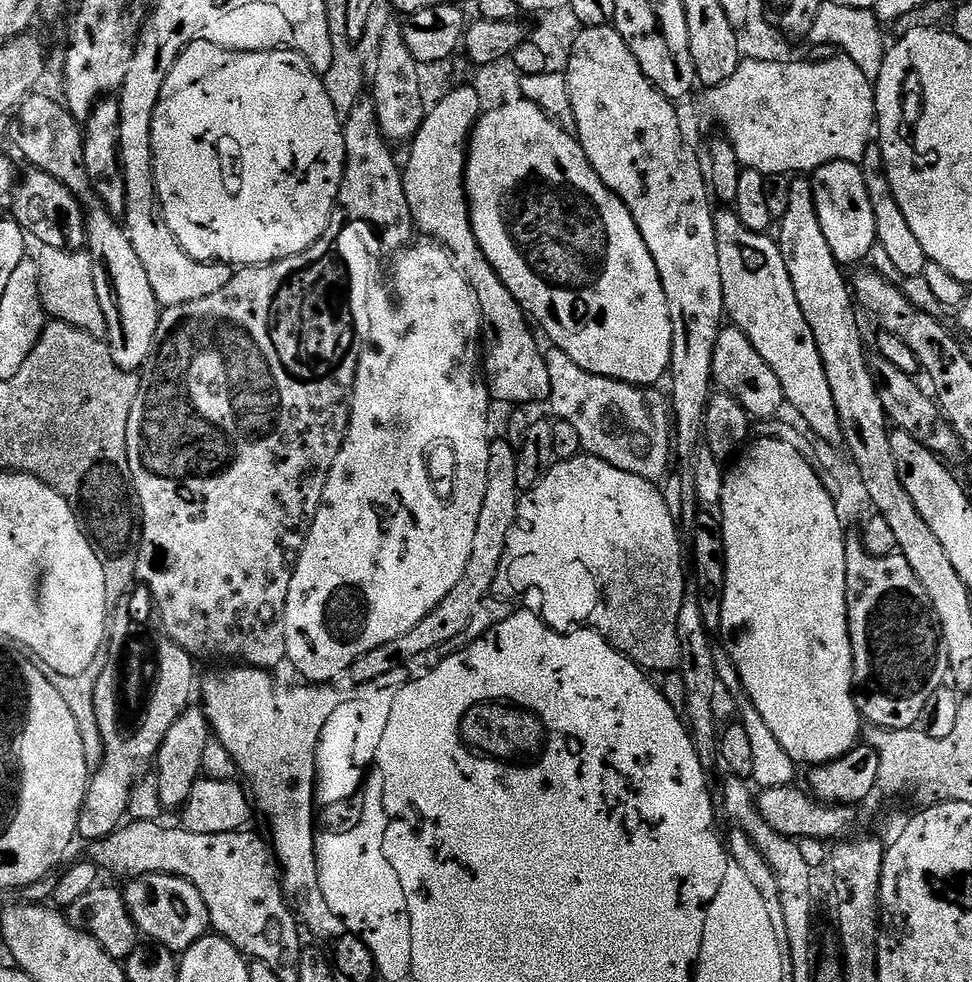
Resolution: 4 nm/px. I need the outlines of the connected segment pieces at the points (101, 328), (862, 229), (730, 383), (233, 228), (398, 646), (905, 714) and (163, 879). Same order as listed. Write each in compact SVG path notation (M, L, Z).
M41 247L39 251L39 294L45 313L52 320L61 320L71 328L77 328L94 338L104 340L108 334L108 326L95 290L94 270L88 252L65 252L63 248L46 247Z
M835 160L811 173L814 190L814 206L818 210L818 222L822 222L822 234L834 250L834 258L841 266L866 261L871 248L877 244L876 221L870 196L860 164Z
M735 326L721 327L718 342L714 346L714 362L712 363L712 378L715 387L721 393L728 393L745 409L749 417L758 418L763 422L771 420L777 415L781 407L785 407L784 391L778 382L778 374L766 366L762 354L754 350L750 338L742 334L742 330Z
M196 40L188 44L163 83L154 118L151 120L151 132L154 158L152 172L156 175L156 198L160 202L160 210L182 250L195 260L231 261L236 266L259 266L270 264L273 260L284 260L288 256L305 252L311 244L318 242L318 238L322 238L326 226L332 220L344 181L342 118L334 110L330 94L326 94L321 73L314 71L308 64L308 59L295 50L281 46L270 52L232 52L208 40Z
M493 439L490 443L490 470L488 481L484 489L486 498L482 502L482 510L478 514L478 522L474 530L474 550L470 550L470 562L466 562L464 577L402 638L394 638L394 642L386 642L378 646L378 650L370 650L370 654L362 654L351 666L350 677L353 685L380 682L383 676L399 670L403 664L419 661L426 650L434 650L434 646L442 646L442 642L450 642L450 638L458 638L466 626L470 626L470 618L474 610L495 589L498 566L502 562L502 554L506 550L506 538L512 529L512 520L516 516L516 505L520 503L522 491L520 490L516 477L516 455L517 449L508 443L507 439Z
M852 534L844 541L846 546L846 602L848 629L852 643L852 679L858 693L861 717L873 728L902 730L916 728L920 715L934 690L945 687L949 679L948 655L940 636L940 623L930 597L918 582L910 562L899 554L874 558L862 546L859 535Z
M156 872L153 876L138 876L127 881L128 888L123 889L124 901L132 915L137 929L149 936L149 941L155 942L159 947L169 948L177 954L183 954L194 942L198 942L209 931L210 921L208 919L208 907L206 902L202 902L202 894L181 876L167 876L161 872Z

